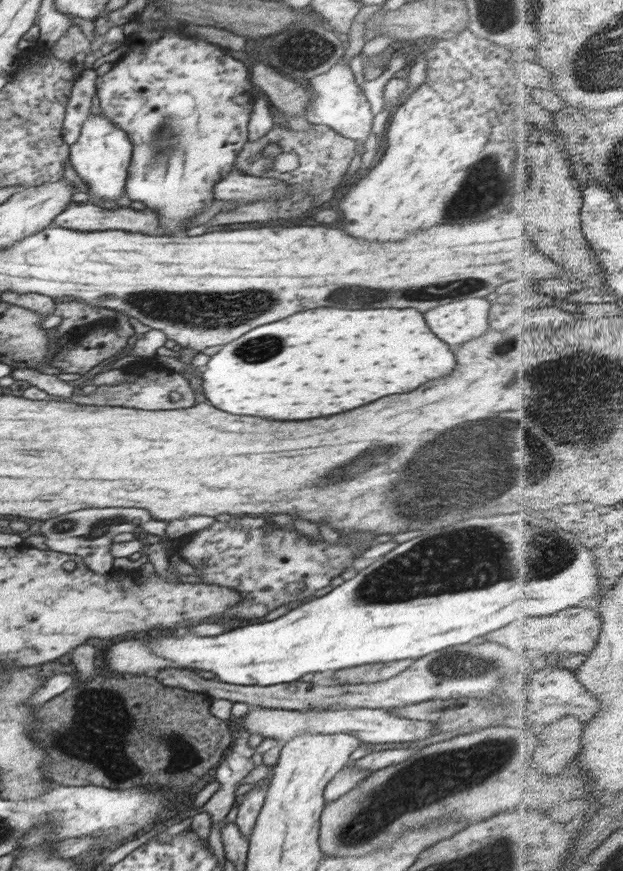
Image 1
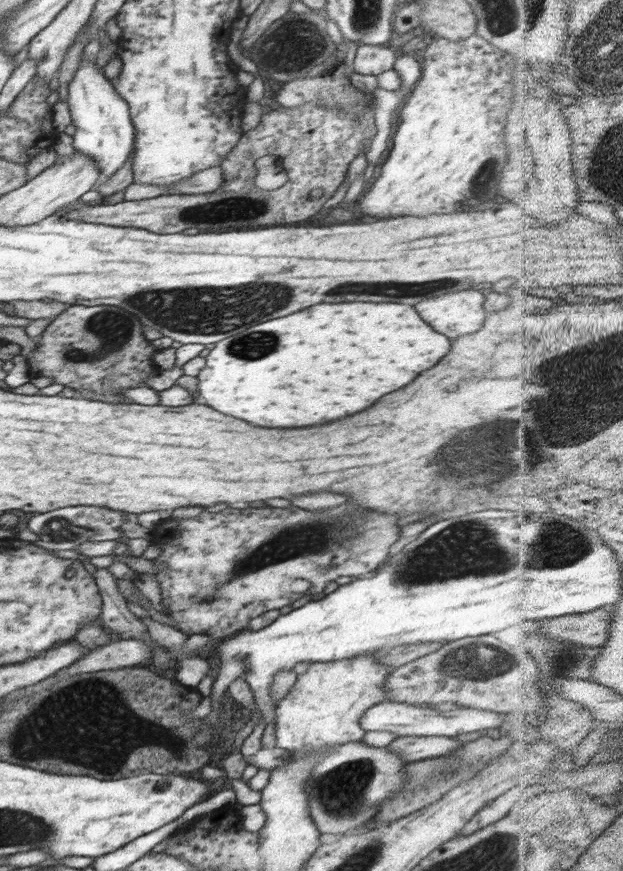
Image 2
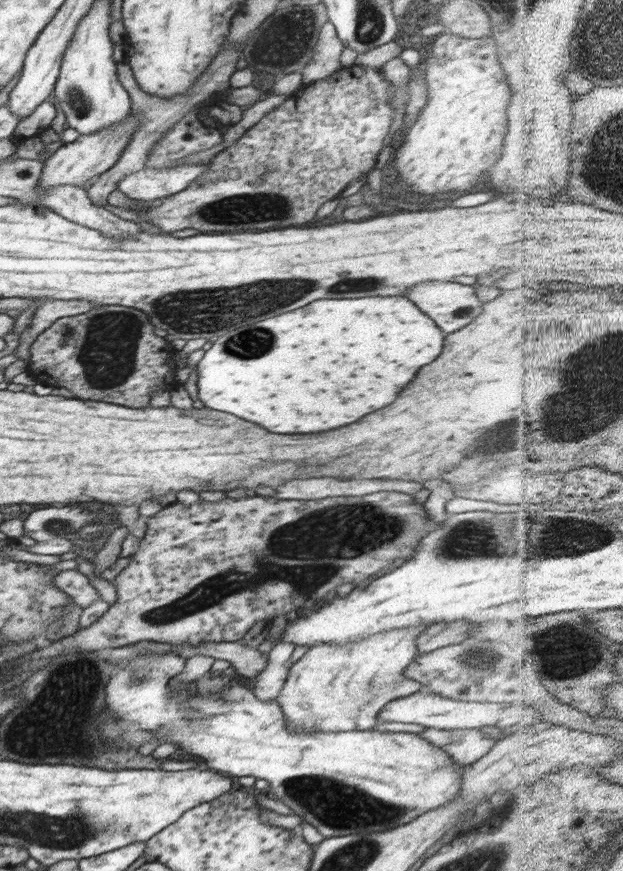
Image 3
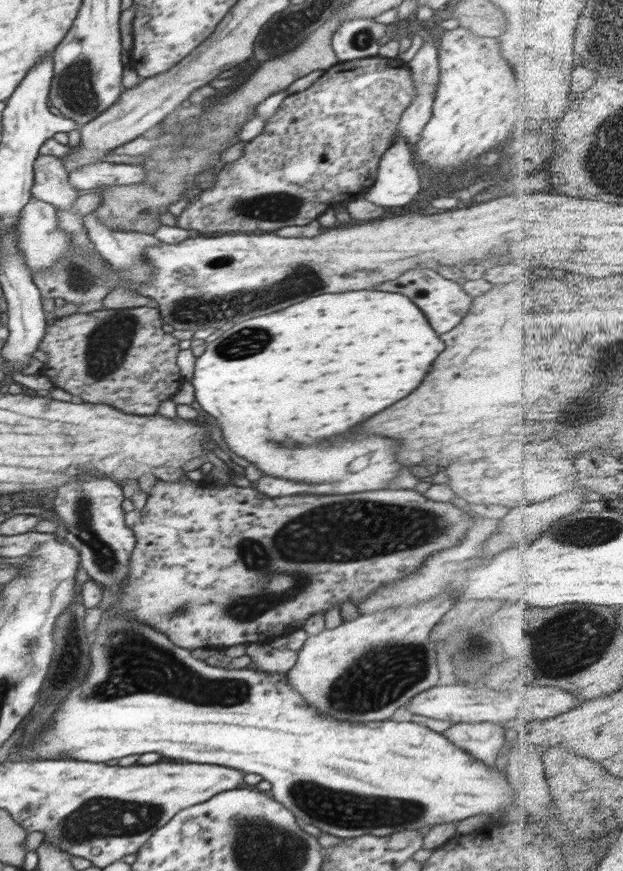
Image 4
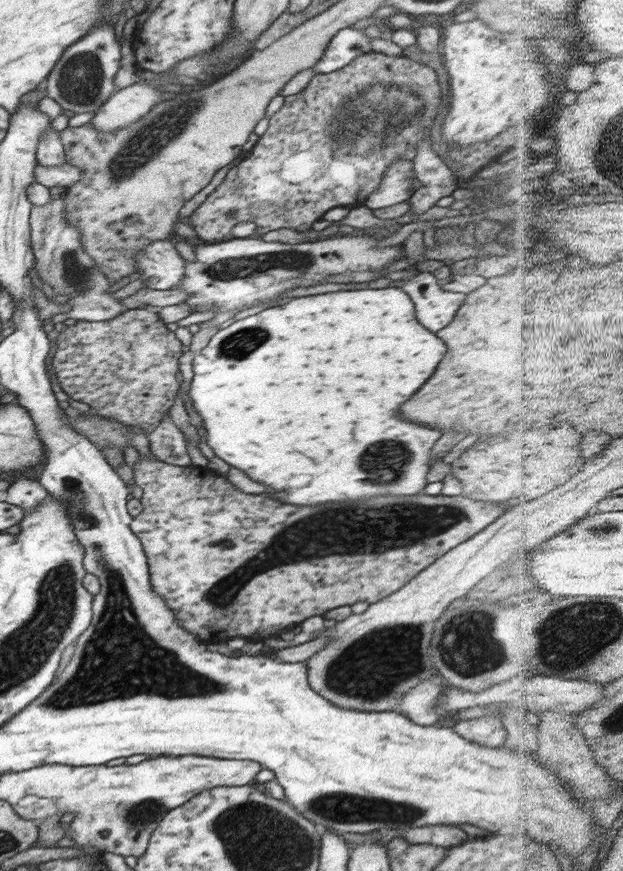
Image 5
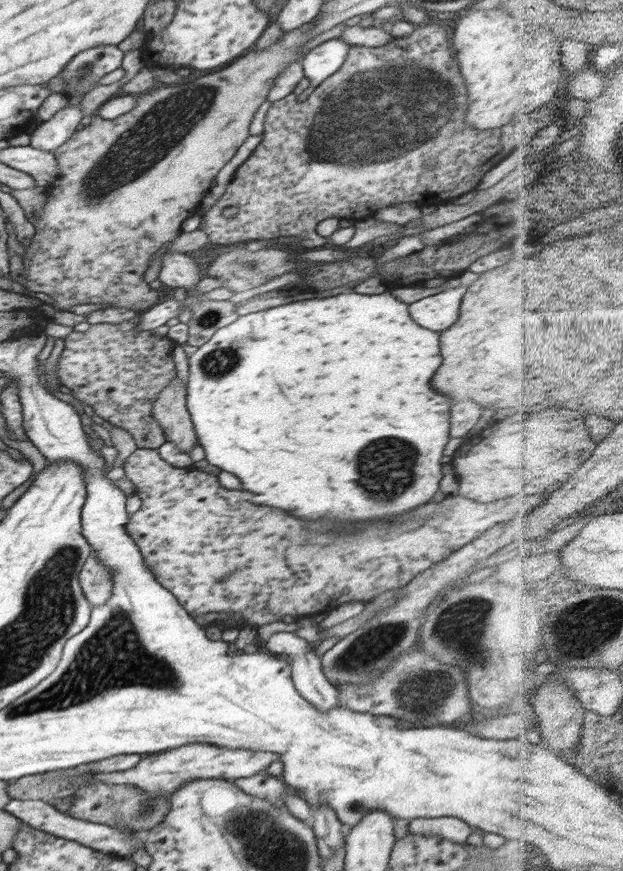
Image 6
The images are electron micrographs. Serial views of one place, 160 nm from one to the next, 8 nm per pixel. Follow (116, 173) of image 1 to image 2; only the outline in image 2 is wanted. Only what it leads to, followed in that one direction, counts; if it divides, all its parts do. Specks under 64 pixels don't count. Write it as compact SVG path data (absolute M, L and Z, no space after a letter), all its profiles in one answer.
M83 54L81 60L80 68L68 85L67 102L71 114L71 124L75 128L73 146L77 152L91 156L95 160L95 165L99 168L102 176L110 179L123 167L131 152L133 152L135 128L130 118L128 103L114 90L109 78L103 73L103 69L96 67L95 60L85 61Z

